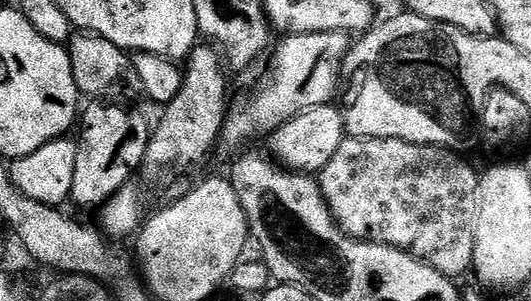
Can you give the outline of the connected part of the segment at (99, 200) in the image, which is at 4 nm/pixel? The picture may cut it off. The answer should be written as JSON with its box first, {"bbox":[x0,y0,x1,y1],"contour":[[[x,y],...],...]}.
{"bbox":[70,102,152,208],"contour":[[[102,102],[86,104],[81,115],[83,132],[77,135],[79,152],[77,169],[73,172],[73,189],[70,202],[79,207],[102,208],[107,200],[116,195],[122,187],[132,182],[131,174],[143,167],[147,146],[151,140],[152,124],[139,111],[126,111],[123,107],[102,107]]]}

